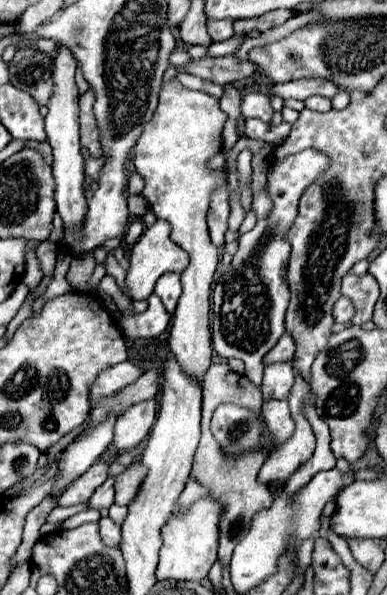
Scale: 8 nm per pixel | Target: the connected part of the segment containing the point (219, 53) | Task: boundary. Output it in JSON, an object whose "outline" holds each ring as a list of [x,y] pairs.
{"outline":[[[238,35],[238,37],[230,37],[228,41],[222,41],[222,43],[212,43],[208,47],[208,53],[210,57],[224,57],[224,55],[232,55],[232,51],[236,51],[236,47],[240,45],[240,41],[244,39],[244,35]]]}

